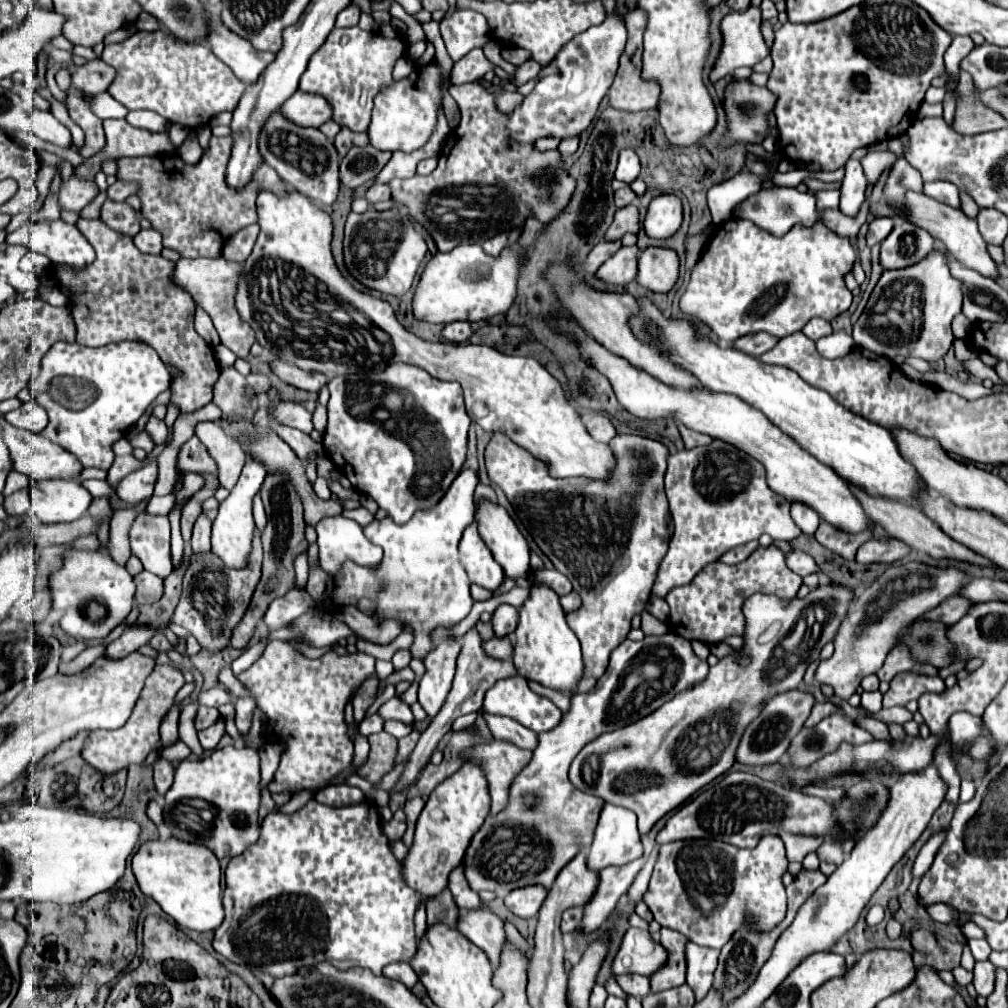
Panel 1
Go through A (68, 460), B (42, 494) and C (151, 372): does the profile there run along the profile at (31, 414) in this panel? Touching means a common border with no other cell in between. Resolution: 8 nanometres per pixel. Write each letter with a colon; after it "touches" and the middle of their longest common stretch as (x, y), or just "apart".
A: touches (20, 427)
B: apart
C: touches (46, 414)

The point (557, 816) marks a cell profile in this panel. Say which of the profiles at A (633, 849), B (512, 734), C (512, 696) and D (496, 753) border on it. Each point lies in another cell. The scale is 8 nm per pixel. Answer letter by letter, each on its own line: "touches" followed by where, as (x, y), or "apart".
A: touches (596, 825)
B: touches (536, 743)
C: touches (554, 727)
D: touches (510, 784)

